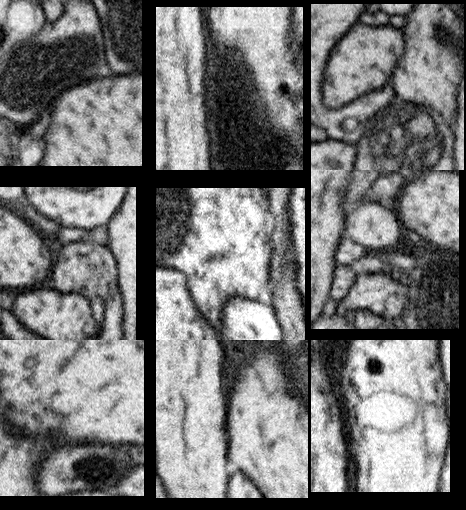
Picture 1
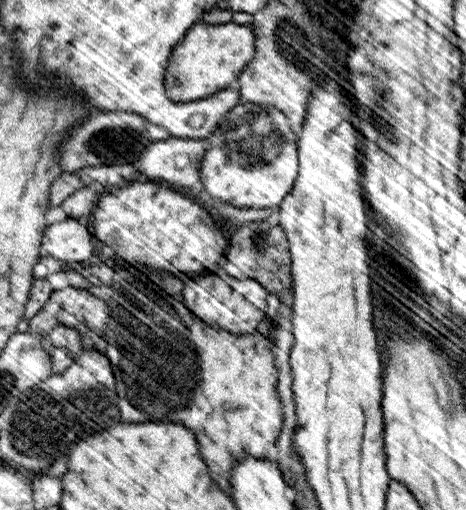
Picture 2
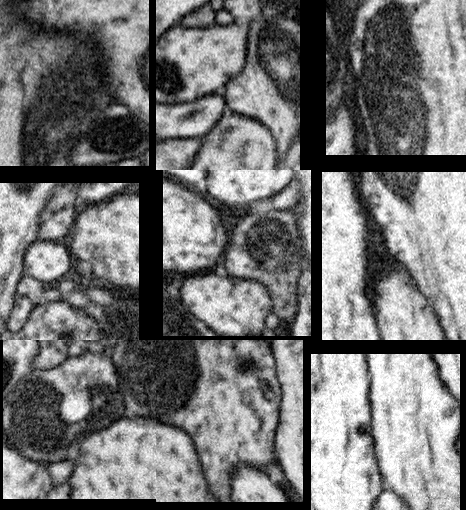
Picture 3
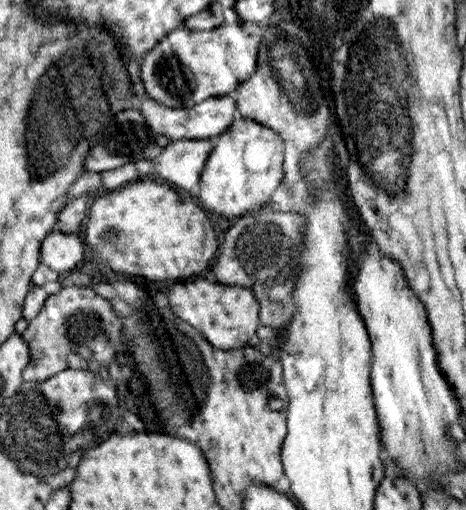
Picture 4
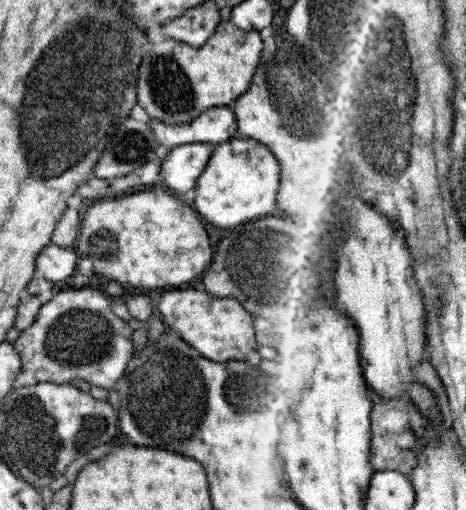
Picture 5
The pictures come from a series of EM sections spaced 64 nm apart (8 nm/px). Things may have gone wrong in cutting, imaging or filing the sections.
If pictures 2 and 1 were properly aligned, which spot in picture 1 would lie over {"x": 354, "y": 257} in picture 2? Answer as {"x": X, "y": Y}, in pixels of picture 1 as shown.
{"x": 191, "y": 94}

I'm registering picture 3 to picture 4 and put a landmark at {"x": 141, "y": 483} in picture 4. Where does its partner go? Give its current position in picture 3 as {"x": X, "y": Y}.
{"x": 144, "y": 472}

